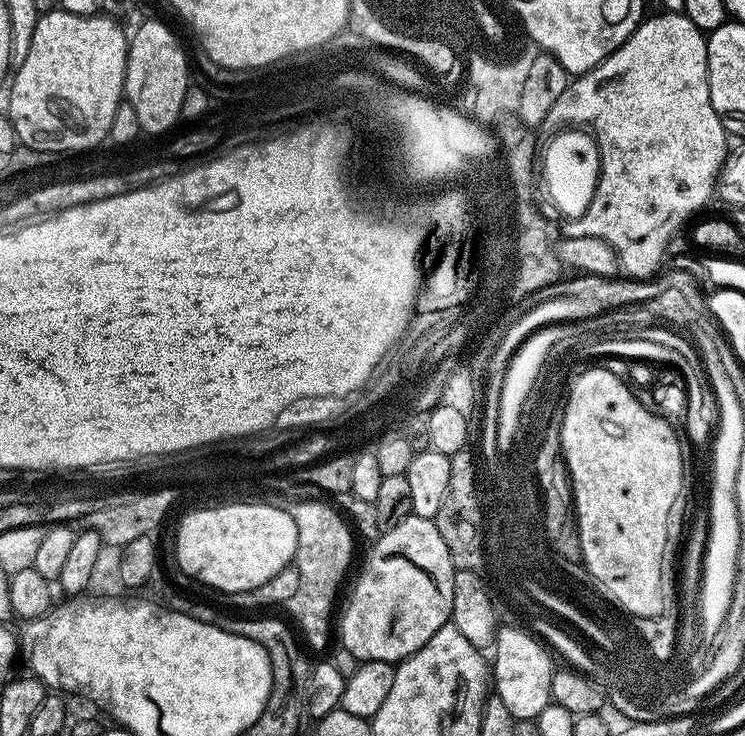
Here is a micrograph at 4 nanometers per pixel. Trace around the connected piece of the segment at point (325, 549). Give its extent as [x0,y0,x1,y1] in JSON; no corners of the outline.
[291,502,353,605]

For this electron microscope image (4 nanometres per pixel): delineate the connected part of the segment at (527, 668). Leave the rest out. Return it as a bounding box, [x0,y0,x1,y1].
[494,627,554,720]

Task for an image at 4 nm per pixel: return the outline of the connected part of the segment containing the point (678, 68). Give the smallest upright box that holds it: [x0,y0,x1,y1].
[550,11,729,238]

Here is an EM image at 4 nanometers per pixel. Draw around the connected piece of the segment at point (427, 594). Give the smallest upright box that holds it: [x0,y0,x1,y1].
[339,515,456,664]

